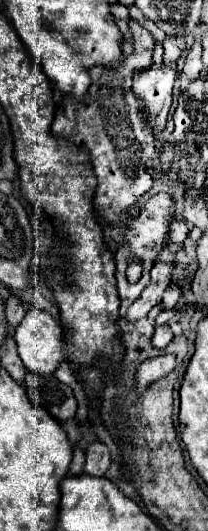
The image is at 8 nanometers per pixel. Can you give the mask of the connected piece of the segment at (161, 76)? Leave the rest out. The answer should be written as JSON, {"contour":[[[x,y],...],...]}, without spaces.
{"contour":[[[151,65],[133,81],[133,95],[139,101],[139,111],[155,137],[165,131],[169,107],[171,107],[171,91],[175,83],[175,67],[171,65]]]}

